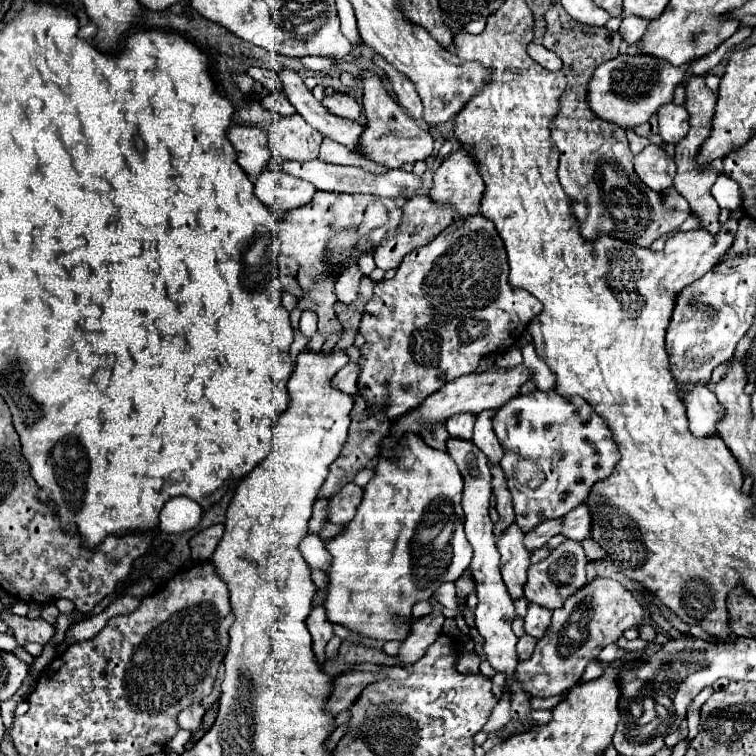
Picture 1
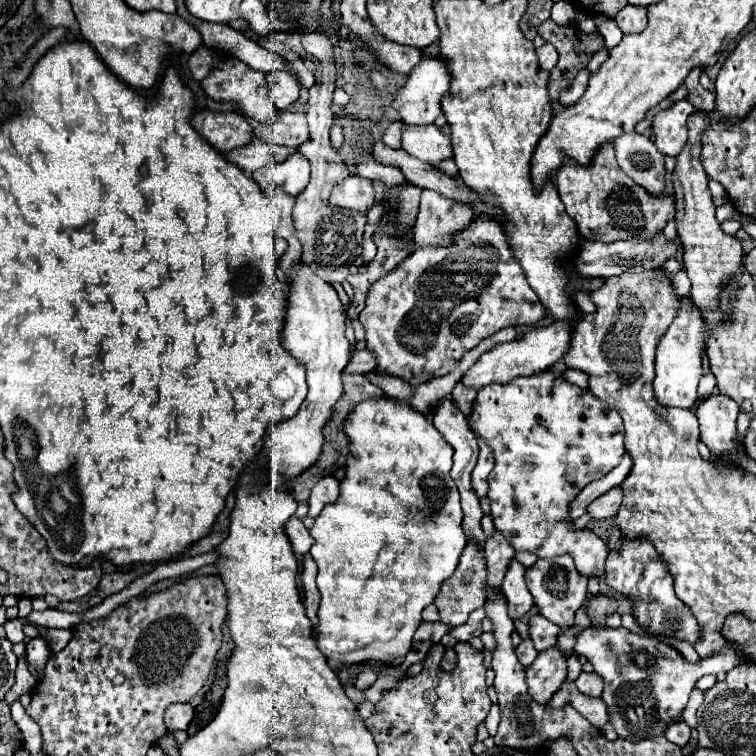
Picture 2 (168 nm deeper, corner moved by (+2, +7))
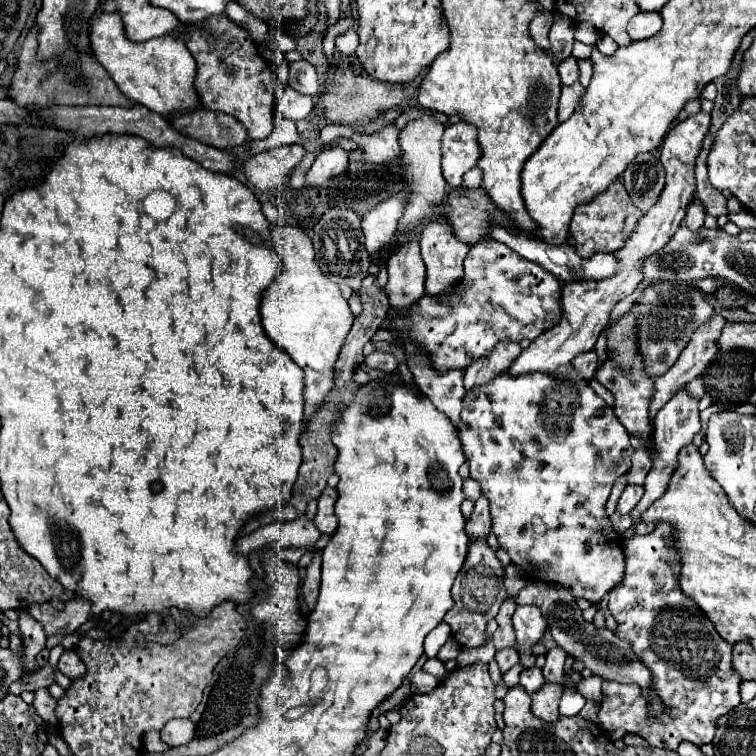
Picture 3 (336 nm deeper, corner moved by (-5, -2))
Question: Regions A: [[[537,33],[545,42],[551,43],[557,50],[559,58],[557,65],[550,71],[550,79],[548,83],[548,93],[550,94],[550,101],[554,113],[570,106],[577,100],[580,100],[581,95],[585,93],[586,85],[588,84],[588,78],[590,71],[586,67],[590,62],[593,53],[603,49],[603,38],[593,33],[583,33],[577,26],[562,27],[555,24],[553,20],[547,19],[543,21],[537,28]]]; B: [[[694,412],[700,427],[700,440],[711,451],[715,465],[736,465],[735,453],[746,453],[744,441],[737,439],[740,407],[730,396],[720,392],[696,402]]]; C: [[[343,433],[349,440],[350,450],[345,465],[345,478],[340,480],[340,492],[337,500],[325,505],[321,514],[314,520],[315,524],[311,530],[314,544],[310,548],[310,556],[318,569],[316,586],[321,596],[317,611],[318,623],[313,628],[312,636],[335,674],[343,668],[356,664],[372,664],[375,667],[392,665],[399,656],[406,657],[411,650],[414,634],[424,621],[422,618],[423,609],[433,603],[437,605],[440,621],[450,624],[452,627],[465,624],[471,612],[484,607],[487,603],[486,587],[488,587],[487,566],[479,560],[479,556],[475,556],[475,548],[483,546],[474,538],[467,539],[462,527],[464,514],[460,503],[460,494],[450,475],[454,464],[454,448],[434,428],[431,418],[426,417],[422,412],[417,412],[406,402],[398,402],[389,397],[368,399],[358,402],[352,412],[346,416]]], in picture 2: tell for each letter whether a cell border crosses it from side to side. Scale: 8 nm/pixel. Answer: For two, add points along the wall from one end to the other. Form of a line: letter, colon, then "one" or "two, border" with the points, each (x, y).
A: two, border (586, 67), (573, 78), (566, 88), (562, 88), (557, 93), (557, 101), (565, 107)
B: one
C: two, border (467, 539), (456, 567), (441, 584), (434, 603)

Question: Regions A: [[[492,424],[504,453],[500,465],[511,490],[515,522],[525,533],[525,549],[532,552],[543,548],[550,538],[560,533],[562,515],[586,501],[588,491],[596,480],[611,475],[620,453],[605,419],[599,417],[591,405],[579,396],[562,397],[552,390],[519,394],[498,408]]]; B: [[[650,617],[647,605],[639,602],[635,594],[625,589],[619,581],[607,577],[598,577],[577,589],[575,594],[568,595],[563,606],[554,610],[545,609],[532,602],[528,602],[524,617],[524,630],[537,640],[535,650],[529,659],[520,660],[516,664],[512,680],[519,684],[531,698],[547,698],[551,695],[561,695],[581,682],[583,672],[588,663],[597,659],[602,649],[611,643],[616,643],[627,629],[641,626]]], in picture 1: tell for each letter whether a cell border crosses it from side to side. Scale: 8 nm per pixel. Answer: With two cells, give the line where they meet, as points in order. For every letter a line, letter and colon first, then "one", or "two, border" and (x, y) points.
A: two, border (560, 519), (557, 517), (544, 520), (525, 533)
B: two, border (552, 610), (548, 626), (537, 640)

